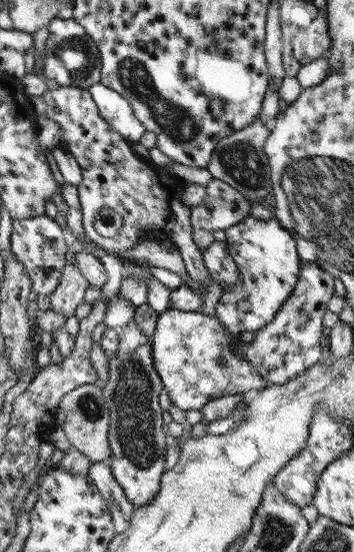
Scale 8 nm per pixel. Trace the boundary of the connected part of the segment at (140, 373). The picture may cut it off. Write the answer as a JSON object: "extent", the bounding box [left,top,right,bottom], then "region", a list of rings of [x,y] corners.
{"extent":[102,320,166,507],"region":[[[131,320],[121,329],[117,353],[108,358],[108,375],[109,379],[102,389],[110,411],[107,437],[111,446],[111,471],[128,500],[136,507],[144,507],[144,504],[151,503],[152,499],[159,494],[160,476],[164,472],[164,460],[166,460],[166,442],[164,442],[162,410],[158,406],[158,394],[162,392],[163,381],[155,368],[150,337],[139,328],[135,320]]]}

